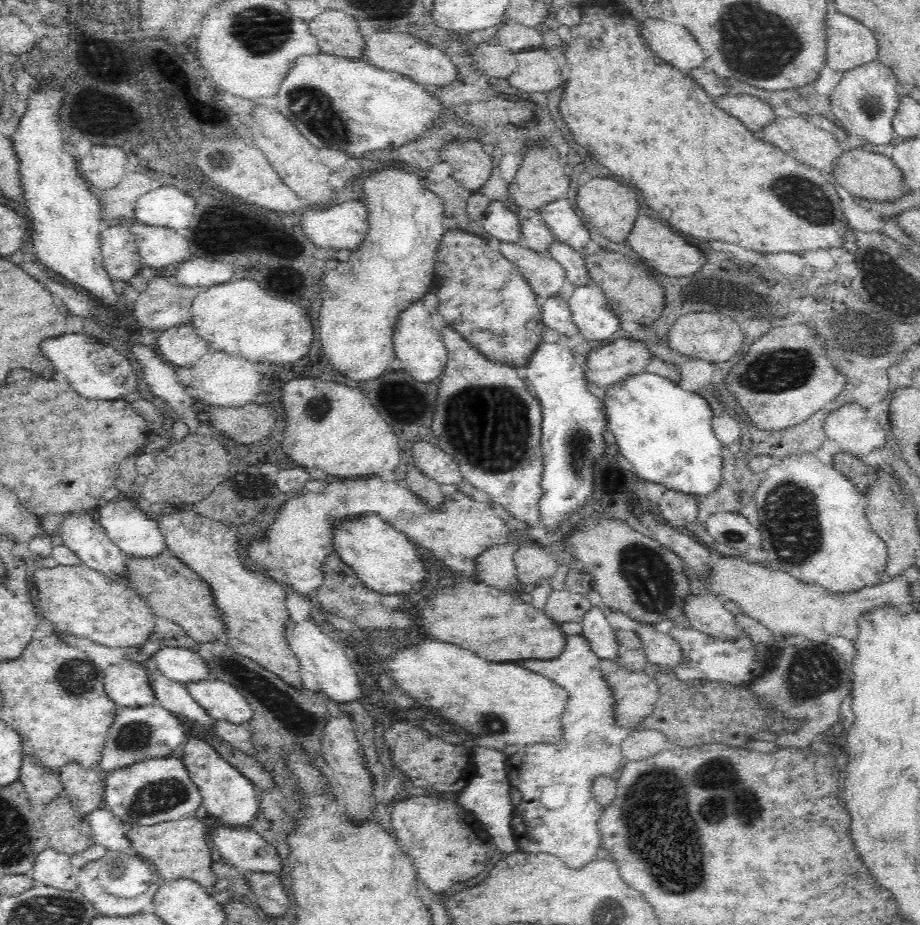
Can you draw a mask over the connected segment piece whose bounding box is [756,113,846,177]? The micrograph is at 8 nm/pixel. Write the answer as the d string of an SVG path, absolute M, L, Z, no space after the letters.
M783 114L764 125L764 128L756 133L763 142L772 144L774 147L781 148L784 152L792 155L798 162L802 162L817 168L829 177L833 169L833 162L844 151L845 145L842 145L828 131L815 126L814 120L804 118L804 114Z

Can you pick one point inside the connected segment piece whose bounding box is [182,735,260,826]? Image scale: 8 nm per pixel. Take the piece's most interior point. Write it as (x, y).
(229, 798)

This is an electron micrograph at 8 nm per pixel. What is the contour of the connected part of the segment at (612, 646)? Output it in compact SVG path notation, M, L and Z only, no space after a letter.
M594 606L584 616L582 636L588 641L590 650L599 659L614 660L617 657L617 642L614 629L602 608Z

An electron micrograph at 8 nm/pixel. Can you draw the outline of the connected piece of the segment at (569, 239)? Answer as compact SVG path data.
M567 197L548 202L537 210L541 219L548 226L553 240L564 243L580 250L589 241L589 230L584 220Z

